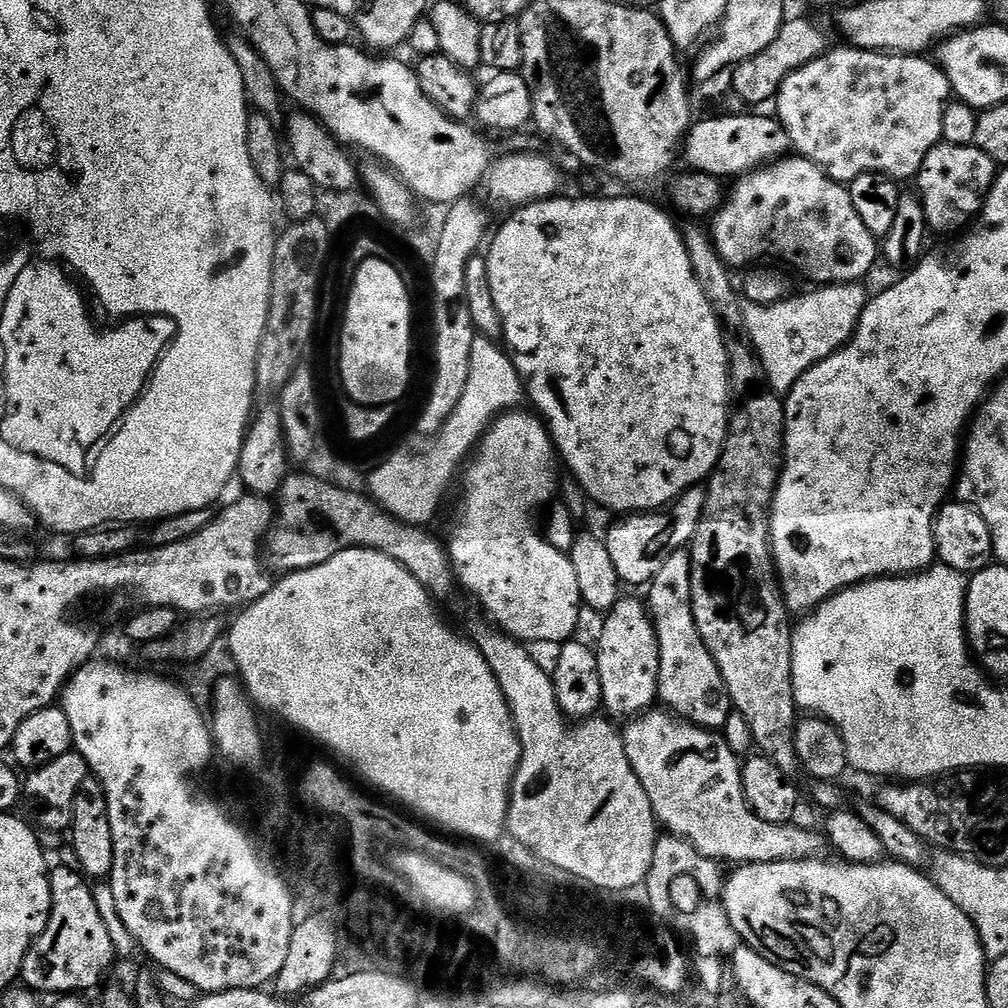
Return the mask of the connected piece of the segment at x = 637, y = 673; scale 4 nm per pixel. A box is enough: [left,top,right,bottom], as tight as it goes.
[594,598,660,722]

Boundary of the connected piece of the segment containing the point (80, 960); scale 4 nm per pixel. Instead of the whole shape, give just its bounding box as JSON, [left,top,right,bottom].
[30,867,118,994]

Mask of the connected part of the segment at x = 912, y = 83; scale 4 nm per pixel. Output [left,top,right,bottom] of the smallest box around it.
[774,46,954,186]

